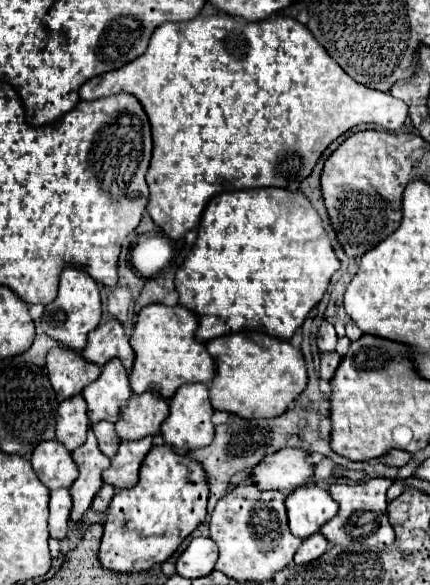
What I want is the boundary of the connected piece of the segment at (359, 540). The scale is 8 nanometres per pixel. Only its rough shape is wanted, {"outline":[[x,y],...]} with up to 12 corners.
{"outline":[[389,478],[333,484],[339,504],[321,528],[337,546],[385,548]]}

